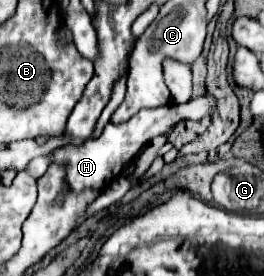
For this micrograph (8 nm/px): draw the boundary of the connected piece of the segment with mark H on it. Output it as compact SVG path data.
M202 94L186 104L166 104L160 108L144 108L138 114L134 114L130 120L122 122L122 124L114 124L108 122L100 134L100 138L96 140L88 140L84 144L66 144L60 148L54 148L48 154L50 164L60 164L66 172L64 184L66 190L54 200L56 206L64 204L64 196L66 192L72 194L82 194L84 190L92 190L94 194L102 194L102 190L110 184L110 180L114 180L116 170L124 170L126 164L130 164L140 152L142 148L150 142L150 138L156 138L160 134L166 134L168 130L172 130L180 120L202 120L204 116L212 116L216 110L216 98L212 94Z

